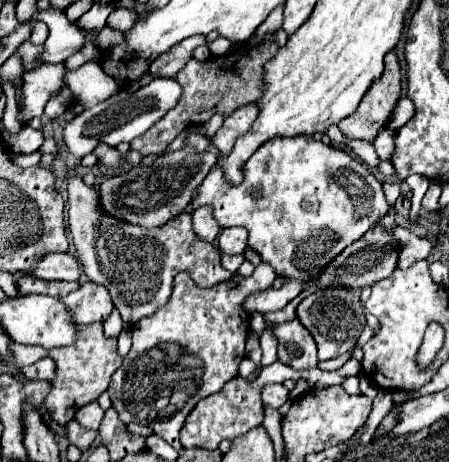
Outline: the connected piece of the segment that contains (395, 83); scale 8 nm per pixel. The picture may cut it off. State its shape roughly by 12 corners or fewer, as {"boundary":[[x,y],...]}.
{"boundary":[[392,49],[382,77],[358,109],[338,123],[348,139],[374,143],[400,99],[402,75]]}

